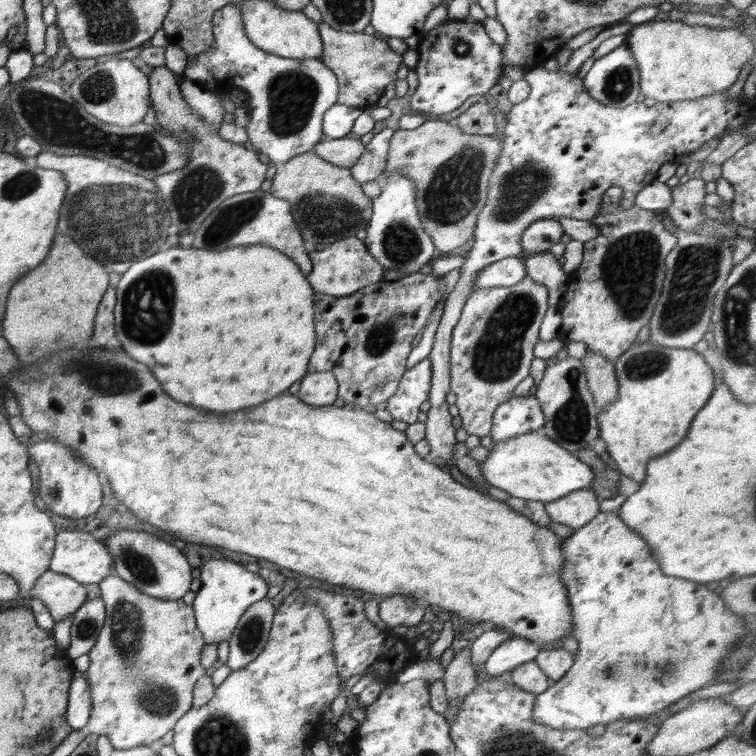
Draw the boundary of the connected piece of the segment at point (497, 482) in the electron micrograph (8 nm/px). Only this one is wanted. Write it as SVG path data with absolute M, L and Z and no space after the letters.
M540 431L492 444L488 456L480 462L480 470L486 482L512 497L544 504L578 490L590 489L589 484L594 480L594 471L588 464Z

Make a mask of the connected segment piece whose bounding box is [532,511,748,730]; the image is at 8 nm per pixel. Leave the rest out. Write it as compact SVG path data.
M600 511L589 523L577 528L572 535L561 539L561 542L560 550L562 550L562 556L564 556L564 563L562 563L560 580L562 580L562 584L568 592L568 604L572 608L571 636L578 641L578 651L570 670L560 680L557 680L544 692L536 696L536 705L532 708L532 719L536 723L544 723L548 727L560 730L588 729L596 725L607 725L623 718L639 716L656 718L663 714L664 708L676 704L678 700L686 698L688 694L692 694L692 692L704 688L711 682L715 682L716 676L718 676L718 668L722 666L722 660L726 660L726 656L730 652L734 652L734 648L746 638L748 630L746 630L746 624L744 624L742 616L736 616L732 610L728 610L718 594L710 592L704 584L696 584L696 588L694 588L694 582L688 584L686 580L676 580L676 578L664 576L660 572L660 564L650 558L652 548L648 548L646 540L636 530L624 523L617 511Z

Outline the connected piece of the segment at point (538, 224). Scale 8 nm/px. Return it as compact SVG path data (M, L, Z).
M556 218L540 219L524 230L521 238L522 255L548 251L565 234Z

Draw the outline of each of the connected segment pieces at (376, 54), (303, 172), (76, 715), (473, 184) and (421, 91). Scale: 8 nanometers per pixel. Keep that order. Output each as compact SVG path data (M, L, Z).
M325 23L319 24L318 28L323 42L323 52L319 59L334 72L338 80L338 103L359 108L373 106L383 96L386 86L397 79L403 54L394 52L386 40L374 38L374 35L364 31L336 31Z
M310 151L275 167L276 174L269 193L291 204L292 218L302 232L308 252L316 251L316 246L322 250L337 240L356 237L359 230L369 228L368 221L373 213L371 198L363 193L351 169L330 164Z
M74 668L68 694L66 724L73 730L80 730L90 720L90 714L92 714L90 685L86 675Z
M427 119L419 127L412 130L398 129L389 142L386 175L392 171L402 171L416 185L416 208L422 228L432 237L435 248L442 253L449 253L462 246L475 236L476 221L480 209L488 199L488 179L492 175L492 167L496 166L496 158L502 151L503 142L495 136L468 134L451 122L439 119Z
M462 19L446 21L426 34L421 35L420 43L416 49L420 54L415 70L418 76L418 87L410 98L410 108L415 113L426 116L430 114L432 116L450 114L456 108L460 108L470 96L476 96L476 94L484 95L495 84L502 81L501 75L504 68L502 48L488 37L481 22L470 24L470 22Z

